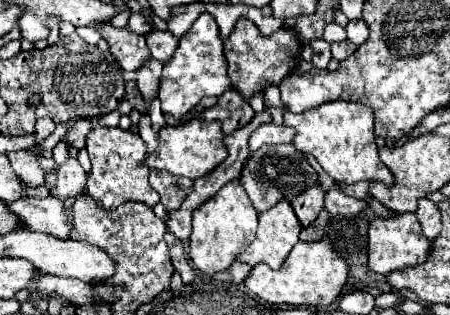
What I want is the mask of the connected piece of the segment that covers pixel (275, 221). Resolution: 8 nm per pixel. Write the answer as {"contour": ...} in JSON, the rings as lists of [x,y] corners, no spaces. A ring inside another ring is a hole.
{"contour":[[[279,200],[273,208],[259,214],[257,238],[247,246],[247,250],[237,258],[249,266],[269,264],[279,270],[287,254],[299,242],[299,220],[287,200]]]}

